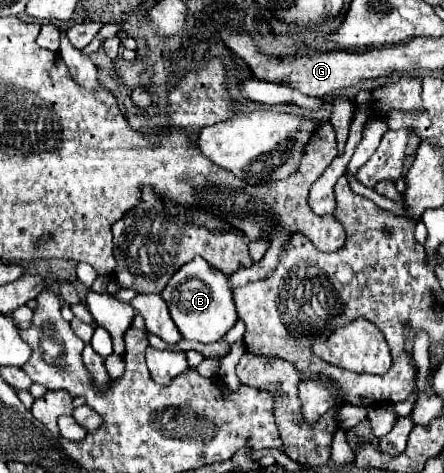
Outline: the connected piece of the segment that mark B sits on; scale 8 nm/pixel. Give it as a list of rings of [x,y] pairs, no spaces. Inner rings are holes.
[[[195,257],[189,263],[185,263],[171,277],[161,297],[169,305],[169,313],[177,329],[181,331],[183,339],[213,343],[213,341],[219,341],[237,323],[237,311],[233,305],[227,277],[215,267],[211,267],[203,257]]]

